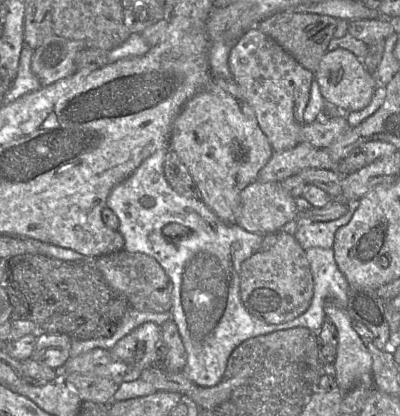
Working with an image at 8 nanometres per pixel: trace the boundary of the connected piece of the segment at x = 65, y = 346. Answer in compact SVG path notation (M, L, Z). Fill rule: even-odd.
M38 332L31 359L41 365L58 369L69 359L71 338L66 334Z

